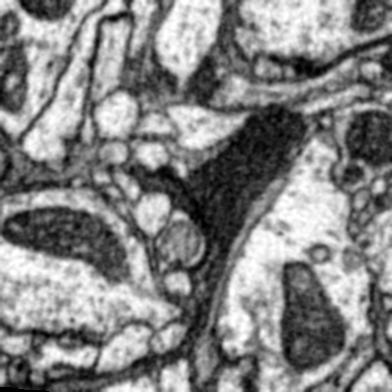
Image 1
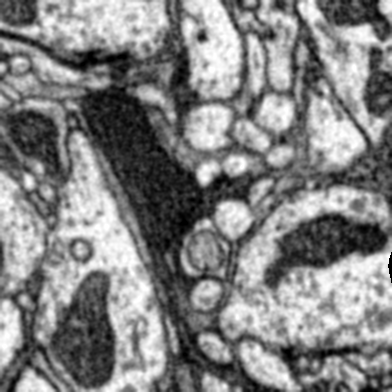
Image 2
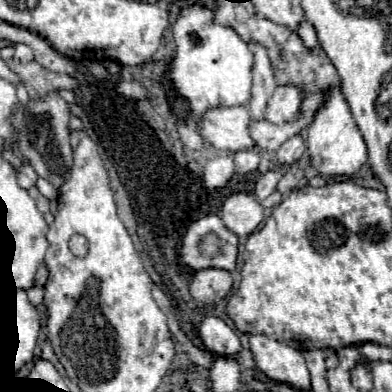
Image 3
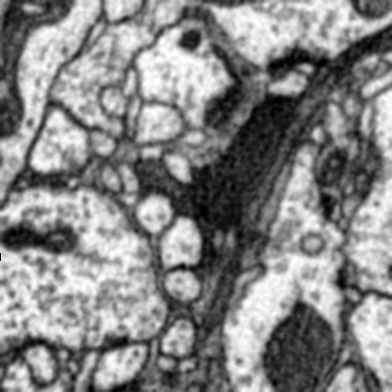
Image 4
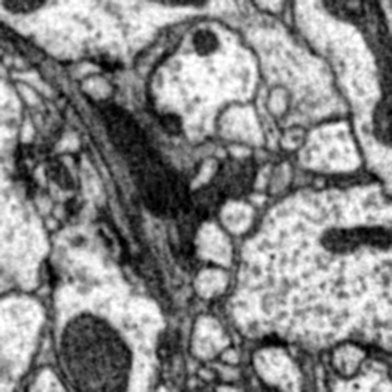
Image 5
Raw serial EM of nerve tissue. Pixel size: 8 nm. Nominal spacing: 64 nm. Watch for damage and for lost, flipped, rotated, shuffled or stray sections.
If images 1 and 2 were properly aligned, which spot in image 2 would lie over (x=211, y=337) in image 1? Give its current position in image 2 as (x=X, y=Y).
(x=174, y=350)

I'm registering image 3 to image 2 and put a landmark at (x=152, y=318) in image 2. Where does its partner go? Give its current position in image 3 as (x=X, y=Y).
(x=153, y=311)

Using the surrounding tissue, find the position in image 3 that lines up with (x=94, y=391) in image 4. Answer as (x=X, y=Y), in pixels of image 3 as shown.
(x=309, y=390)

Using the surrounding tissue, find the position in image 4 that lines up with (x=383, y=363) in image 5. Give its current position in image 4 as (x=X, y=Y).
(x=8, y=363)

